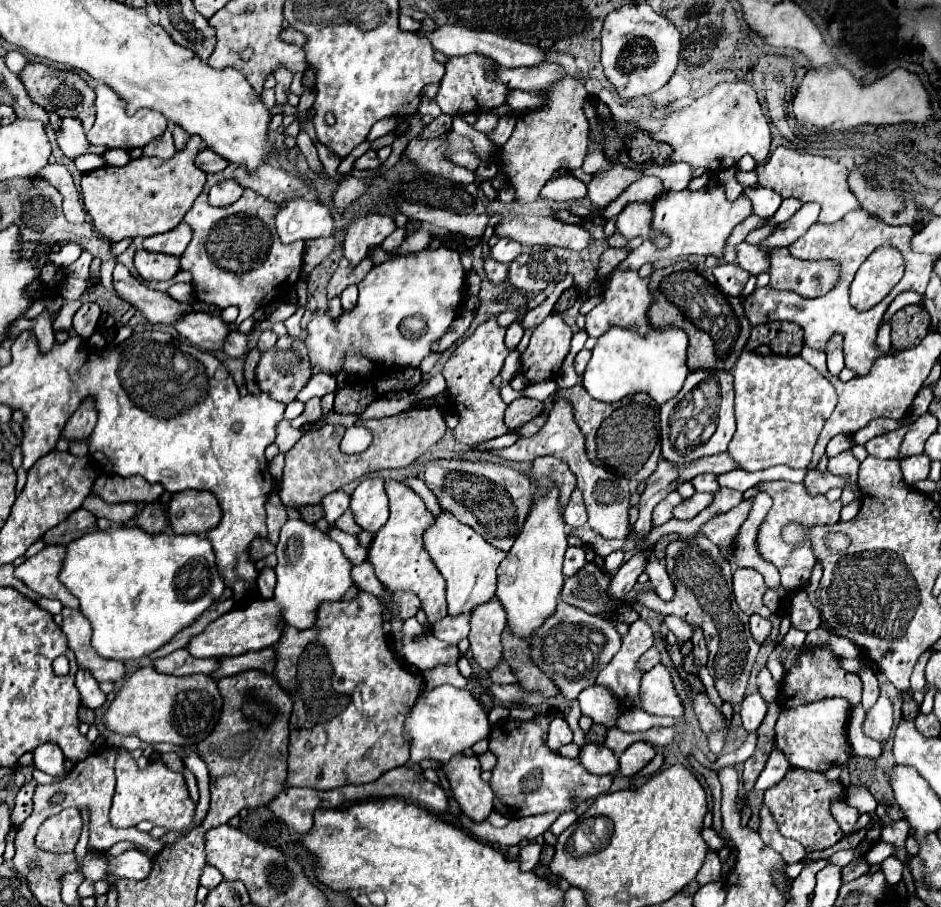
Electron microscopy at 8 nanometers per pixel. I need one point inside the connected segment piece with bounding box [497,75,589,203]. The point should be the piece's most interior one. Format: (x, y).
(557, 135)

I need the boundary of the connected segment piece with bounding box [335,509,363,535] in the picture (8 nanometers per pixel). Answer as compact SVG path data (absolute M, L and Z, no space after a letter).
M349 509L335 521L335 527L341 529L341 531L345 531L345 533L351 533L351 535L359 535L359 533L363 531L363 529L355 523L355 519L351 517L351 511L349 511Z

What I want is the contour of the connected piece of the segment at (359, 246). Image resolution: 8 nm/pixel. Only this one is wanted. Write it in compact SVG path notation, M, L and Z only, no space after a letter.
M367 211L365 215L353 219L347 227L347 235L343 241L345 257L351 265L357 265L367 257L371 247L379 247L383 239L395 231L395 221L391 217L379 215L375 211Z

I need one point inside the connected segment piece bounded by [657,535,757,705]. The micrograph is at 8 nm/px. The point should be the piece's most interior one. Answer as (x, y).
(702, 577)

